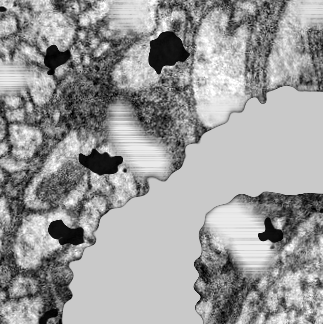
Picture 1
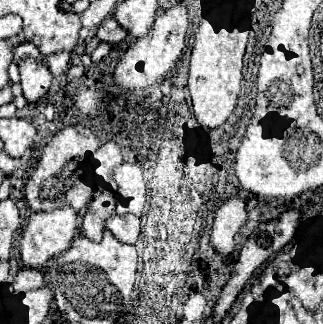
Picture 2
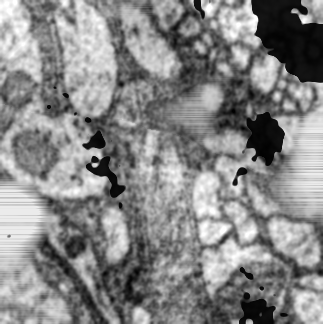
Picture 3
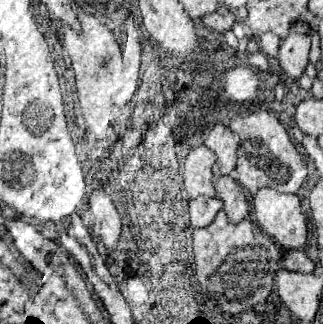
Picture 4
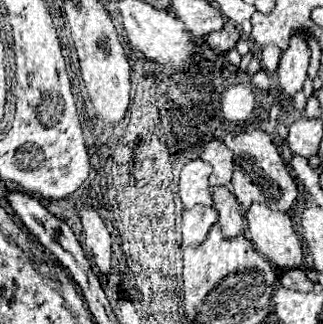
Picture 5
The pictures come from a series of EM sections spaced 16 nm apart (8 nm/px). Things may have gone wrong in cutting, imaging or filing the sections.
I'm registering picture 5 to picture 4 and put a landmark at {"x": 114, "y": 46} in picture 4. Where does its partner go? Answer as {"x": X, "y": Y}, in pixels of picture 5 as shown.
{"x": 110, "y": 26}

